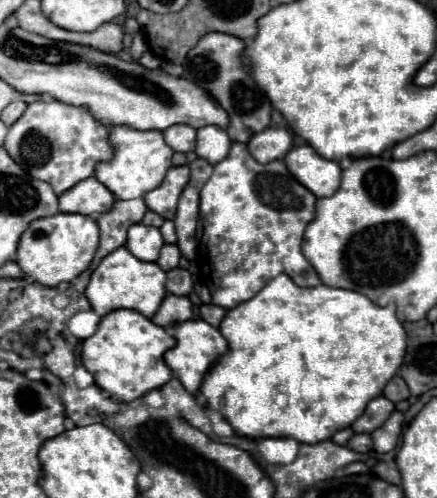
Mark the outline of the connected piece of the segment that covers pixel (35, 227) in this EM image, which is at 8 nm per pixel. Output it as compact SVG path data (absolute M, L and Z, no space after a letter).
M58 212L54 216L34 220L20 240L16 264L22 272L42 286L58 286L60 282L70 282L90 266L98 248L98 226L92 216Z

